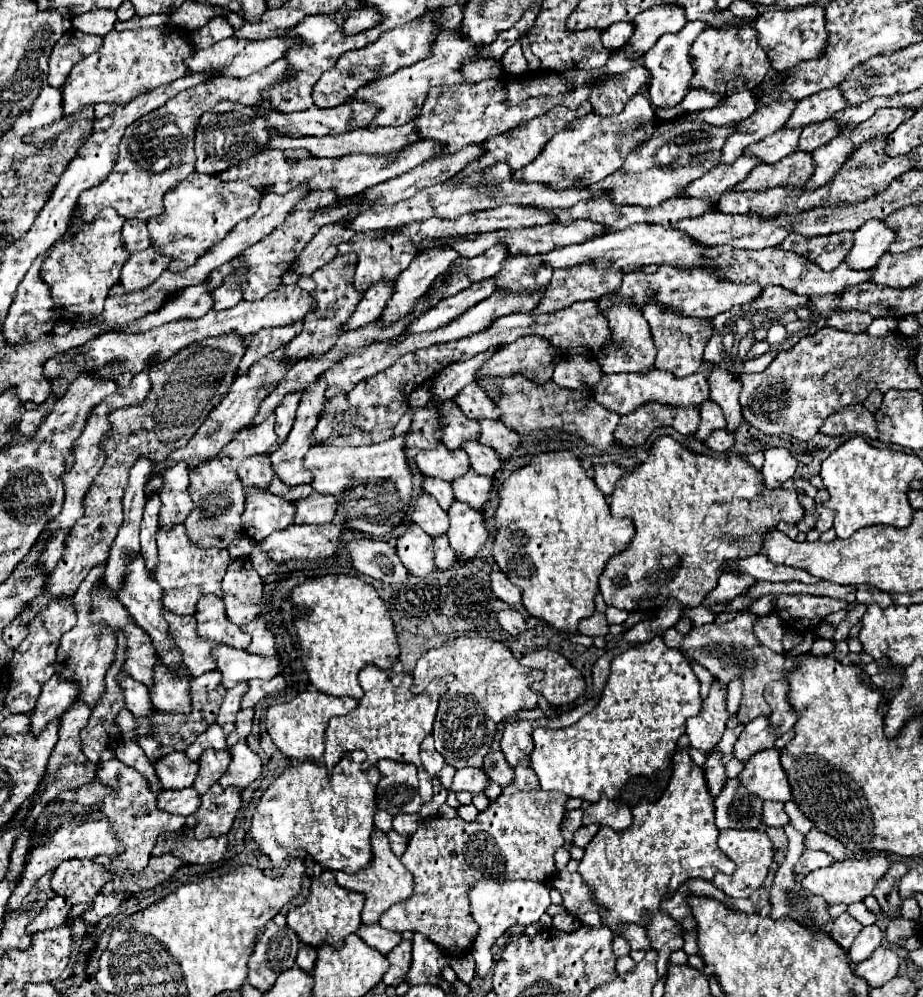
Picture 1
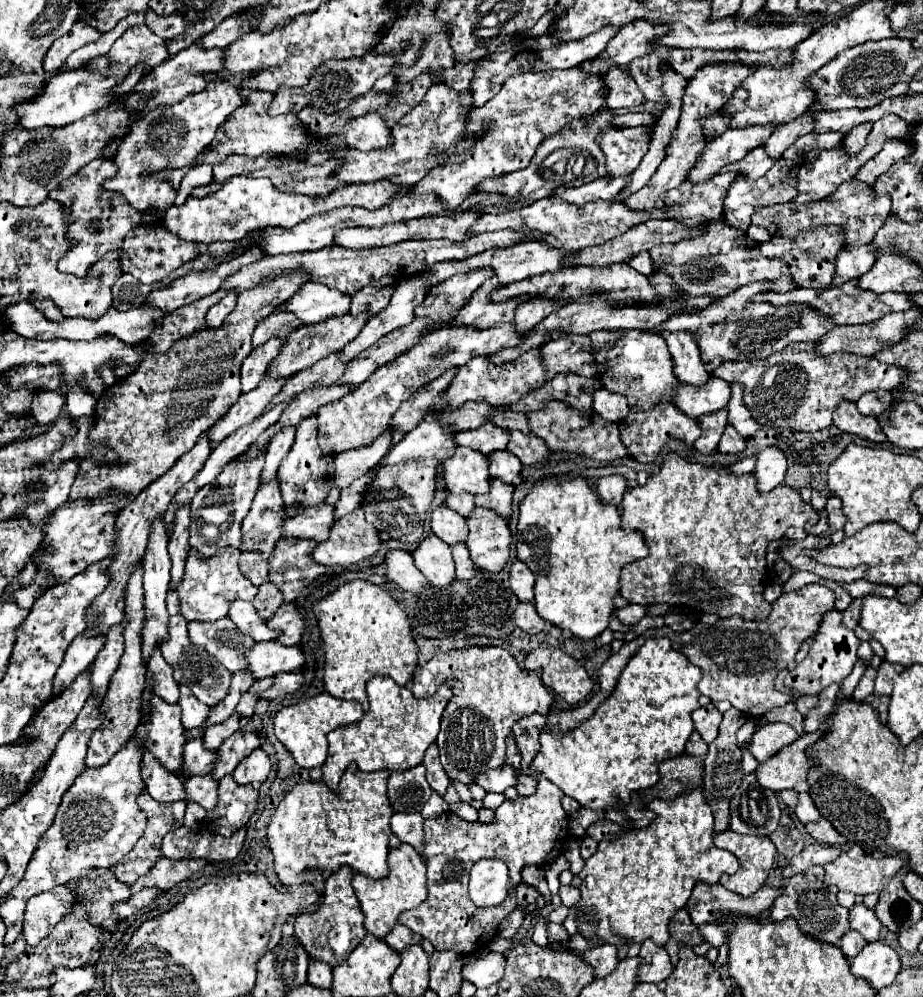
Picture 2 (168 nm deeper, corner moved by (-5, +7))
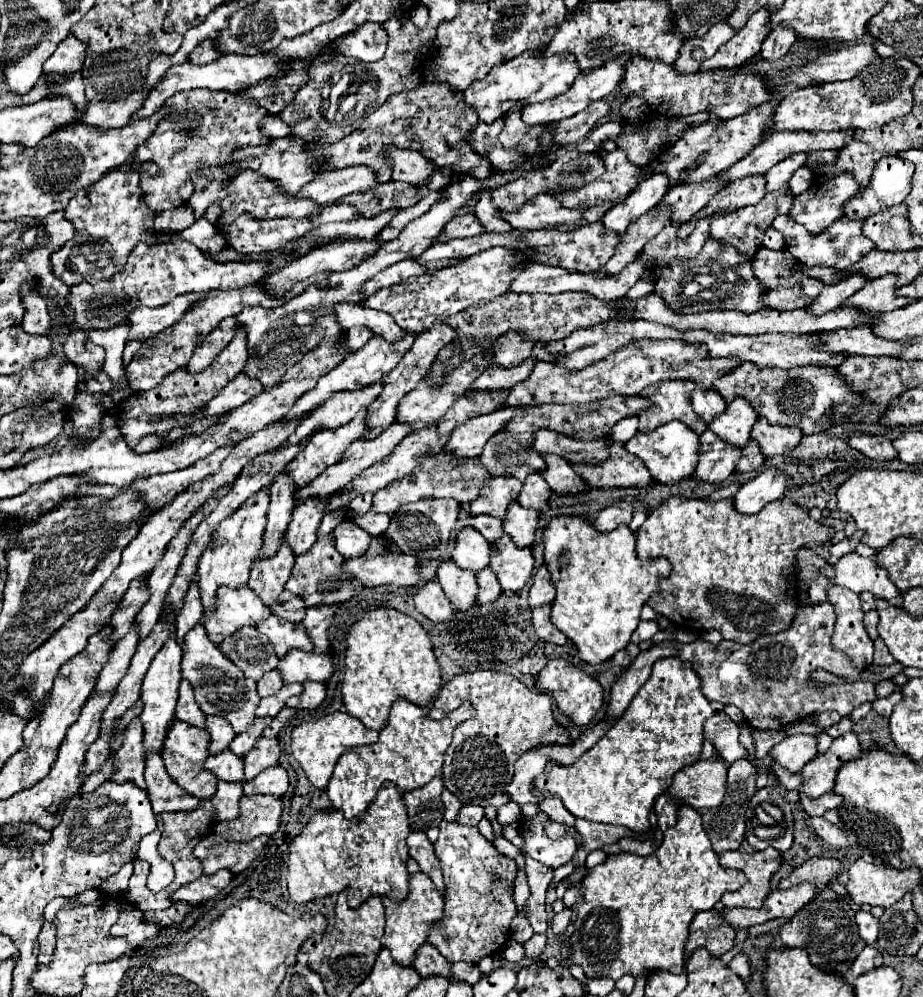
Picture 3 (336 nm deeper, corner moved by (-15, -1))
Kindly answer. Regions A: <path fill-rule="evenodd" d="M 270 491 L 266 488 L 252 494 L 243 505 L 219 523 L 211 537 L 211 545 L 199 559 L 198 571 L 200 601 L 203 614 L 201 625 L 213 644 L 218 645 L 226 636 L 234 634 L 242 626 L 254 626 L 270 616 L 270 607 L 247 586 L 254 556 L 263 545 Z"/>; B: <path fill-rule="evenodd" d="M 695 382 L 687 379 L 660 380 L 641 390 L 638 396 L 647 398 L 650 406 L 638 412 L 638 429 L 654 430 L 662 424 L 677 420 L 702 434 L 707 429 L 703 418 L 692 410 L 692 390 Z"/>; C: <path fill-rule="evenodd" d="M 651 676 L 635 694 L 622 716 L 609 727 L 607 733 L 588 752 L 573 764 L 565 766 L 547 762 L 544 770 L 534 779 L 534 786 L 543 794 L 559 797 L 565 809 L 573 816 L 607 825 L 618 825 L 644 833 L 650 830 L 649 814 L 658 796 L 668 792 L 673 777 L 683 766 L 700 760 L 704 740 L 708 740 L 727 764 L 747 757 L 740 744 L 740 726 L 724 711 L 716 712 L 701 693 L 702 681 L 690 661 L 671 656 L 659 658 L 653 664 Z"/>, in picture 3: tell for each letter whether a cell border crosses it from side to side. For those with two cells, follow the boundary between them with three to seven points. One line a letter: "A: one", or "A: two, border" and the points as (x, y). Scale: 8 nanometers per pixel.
A: two, border (246, 584), (235, 587), (222, 585), (215, 592), (213, 608), (210, 612), (204, 612)
B: one
C: two, border (714, 711), (703, 723), (704, 739)

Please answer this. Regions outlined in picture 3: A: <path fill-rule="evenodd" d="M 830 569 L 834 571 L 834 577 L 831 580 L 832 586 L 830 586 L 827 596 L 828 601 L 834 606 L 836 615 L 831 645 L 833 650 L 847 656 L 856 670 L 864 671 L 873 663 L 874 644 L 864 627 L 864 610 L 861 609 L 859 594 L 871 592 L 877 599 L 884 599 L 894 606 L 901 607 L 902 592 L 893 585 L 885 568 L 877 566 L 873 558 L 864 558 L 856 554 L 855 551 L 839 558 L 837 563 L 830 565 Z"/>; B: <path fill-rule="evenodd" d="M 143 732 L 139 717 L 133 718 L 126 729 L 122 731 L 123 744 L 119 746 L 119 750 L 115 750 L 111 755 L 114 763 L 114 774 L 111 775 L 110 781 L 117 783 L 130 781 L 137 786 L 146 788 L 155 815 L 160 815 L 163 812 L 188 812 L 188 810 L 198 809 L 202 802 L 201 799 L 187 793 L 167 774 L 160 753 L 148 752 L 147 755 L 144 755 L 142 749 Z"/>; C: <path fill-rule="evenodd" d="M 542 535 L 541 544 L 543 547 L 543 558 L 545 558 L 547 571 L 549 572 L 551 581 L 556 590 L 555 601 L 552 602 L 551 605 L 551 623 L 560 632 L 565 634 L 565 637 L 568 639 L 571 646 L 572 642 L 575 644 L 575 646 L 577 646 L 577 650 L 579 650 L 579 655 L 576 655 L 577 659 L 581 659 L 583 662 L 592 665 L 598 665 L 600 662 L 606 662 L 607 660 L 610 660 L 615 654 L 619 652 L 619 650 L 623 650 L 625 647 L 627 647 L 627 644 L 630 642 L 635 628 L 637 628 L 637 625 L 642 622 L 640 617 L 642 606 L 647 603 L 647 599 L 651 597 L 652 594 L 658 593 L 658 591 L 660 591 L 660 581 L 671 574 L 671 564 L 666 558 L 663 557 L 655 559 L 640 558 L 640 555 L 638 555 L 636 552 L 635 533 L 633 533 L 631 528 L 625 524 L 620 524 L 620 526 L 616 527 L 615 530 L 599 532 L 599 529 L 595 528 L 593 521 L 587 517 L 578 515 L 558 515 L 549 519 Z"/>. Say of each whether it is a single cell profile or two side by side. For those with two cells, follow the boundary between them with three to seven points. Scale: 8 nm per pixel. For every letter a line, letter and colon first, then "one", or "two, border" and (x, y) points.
A: two, border (832, 585), (846, 587), (858, 594)
B: two, border (145, 755), (143, 778), (146, 787)
C: one

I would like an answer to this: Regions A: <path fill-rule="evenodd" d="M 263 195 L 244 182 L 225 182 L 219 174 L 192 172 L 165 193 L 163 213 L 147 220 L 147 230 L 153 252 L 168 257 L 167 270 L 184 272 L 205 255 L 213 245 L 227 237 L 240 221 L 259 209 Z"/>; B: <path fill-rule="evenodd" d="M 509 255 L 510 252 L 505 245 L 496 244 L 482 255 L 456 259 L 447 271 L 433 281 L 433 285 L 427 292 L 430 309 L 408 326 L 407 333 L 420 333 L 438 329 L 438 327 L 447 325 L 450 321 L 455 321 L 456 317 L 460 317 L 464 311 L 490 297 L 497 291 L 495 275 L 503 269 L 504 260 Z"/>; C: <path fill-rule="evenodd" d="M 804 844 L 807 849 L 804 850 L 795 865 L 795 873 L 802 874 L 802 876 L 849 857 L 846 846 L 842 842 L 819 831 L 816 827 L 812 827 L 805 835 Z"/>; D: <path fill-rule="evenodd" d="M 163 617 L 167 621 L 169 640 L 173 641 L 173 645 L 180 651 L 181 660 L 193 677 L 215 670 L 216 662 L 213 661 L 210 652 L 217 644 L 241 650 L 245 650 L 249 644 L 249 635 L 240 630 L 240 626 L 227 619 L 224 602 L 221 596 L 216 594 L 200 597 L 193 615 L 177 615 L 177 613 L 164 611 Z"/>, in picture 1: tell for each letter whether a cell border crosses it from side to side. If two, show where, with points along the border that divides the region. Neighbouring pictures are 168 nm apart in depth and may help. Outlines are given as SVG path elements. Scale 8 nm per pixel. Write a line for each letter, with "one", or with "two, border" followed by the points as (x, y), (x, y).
A: one
B: two, border (494, 276), (476, 280), (462, 290), (445, 296), (430, 306)
C: two, border (807, 849), (823, 850), (835, 860)
D: two, border (193, 615), (196, 624), (195, 632), (202, 638), (212, 640), (216, 644)

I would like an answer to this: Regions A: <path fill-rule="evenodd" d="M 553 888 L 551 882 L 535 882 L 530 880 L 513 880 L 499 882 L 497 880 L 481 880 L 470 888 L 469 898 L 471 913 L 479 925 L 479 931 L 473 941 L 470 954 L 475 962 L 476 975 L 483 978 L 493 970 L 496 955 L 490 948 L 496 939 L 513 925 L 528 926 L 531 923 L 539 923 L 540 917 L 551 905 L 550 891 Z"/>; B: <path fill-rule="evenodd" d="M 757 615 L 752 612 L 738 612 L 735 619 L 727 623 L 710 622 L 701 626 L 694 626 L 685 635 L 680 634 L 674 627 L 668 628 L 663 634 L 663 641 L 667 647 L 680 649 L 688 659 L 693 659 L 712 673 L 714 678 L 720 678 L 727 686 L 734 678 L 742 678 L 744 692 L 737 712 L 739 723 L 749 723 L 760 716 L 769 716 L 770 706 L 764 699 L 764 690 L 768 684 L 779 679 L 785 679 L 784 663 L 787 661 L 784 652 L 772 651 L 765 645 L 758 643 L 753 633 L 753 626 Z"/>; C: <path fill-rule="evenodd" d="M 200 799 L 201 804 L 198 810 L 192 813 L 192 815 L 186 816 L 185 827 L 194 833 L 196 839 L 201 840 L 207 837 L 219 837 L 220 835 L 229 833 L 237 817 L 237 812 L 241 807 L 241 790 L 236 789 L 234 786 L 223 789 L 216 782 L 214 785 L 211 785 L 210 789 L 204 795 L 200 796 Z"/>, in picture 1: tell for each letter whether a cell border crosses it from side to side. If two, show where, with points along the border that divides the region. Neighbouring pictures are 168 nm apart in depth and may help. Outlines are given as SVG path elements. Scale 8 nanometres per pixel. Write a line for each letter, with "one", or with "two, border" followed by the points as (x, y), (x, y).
A: one
B: one
C: one

